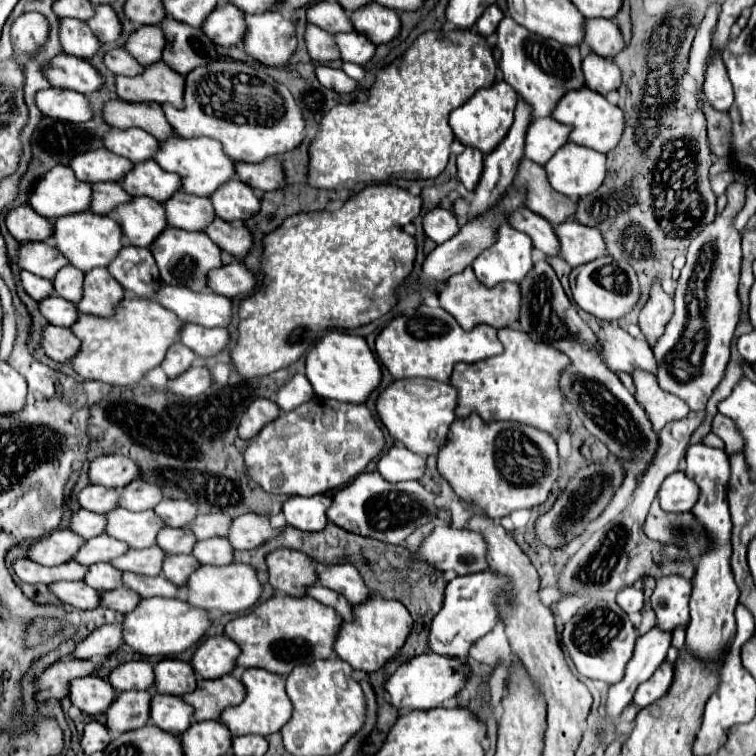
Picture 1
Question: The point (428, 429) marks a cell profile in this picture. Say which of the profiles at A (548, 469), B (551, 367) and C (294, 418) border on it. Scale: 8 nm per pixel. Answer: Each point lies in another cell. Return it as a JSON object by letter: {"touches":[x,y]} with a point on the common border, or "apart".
{"A":{"touches":[446,436]},"B":{"touches":[456,398]},"C":{"touches":[377,419]}}

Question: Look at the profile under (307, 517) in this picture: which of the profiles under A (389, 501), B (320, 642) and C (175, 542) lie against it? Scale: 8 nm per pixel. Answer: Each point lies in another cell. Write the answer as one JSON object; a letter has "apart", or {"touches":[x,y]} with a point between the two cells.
{"A":{"touches":[327,508]},"B":"apart","C":"apart"}

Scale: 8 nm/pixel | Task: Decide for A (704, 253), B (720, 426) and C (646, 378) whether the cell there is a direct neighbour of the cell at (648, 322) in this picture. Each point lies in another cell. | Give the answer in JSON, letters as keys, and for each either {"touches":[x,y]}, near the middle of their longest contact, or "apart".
{"A":{"touches":[668,322]},"B":"apart","C":"apart"}

